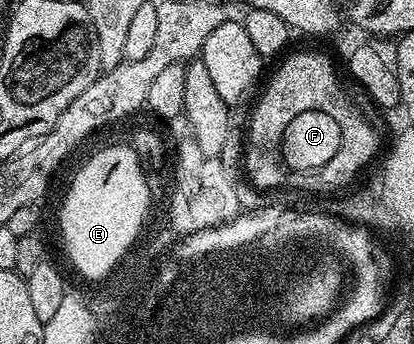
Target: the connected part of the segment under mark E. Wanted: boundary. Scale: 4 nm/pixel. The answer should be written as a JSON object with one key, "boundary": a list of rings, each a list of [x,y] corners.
{"boundary":[[[128,143],[113,144],[110,148],[101,148],[77,173],[65,192],[65,201],[61,204],[59,215],[59,235],[65,243],[65,252],[74,264],[76,273],[86,272],[99,279],[107,272],[109,265],[117,256],[121,255],[125,245],[133,239],[137,225],[141,221],[141,211],[144,211],[146,193],[140,172],[138,172],[139,158],[135,150]]]}

